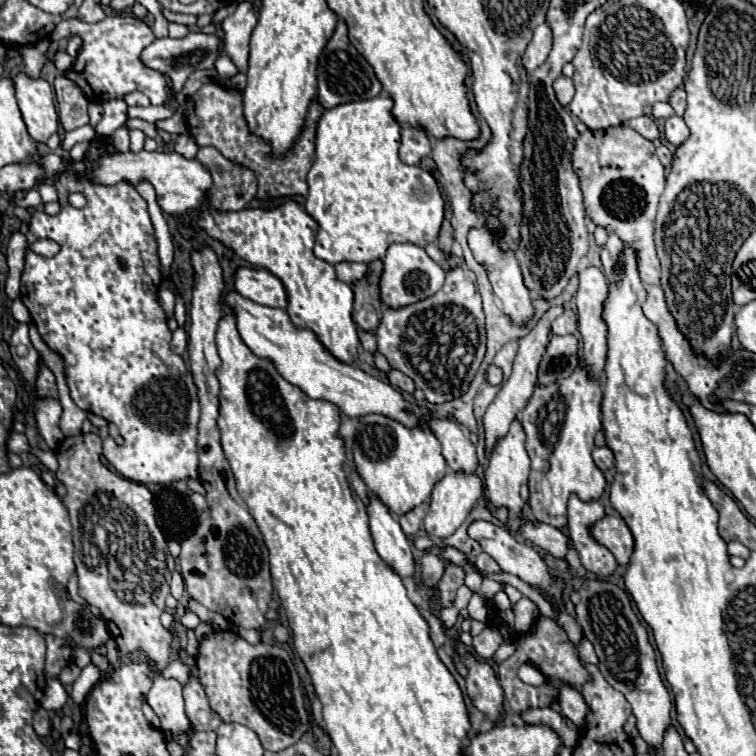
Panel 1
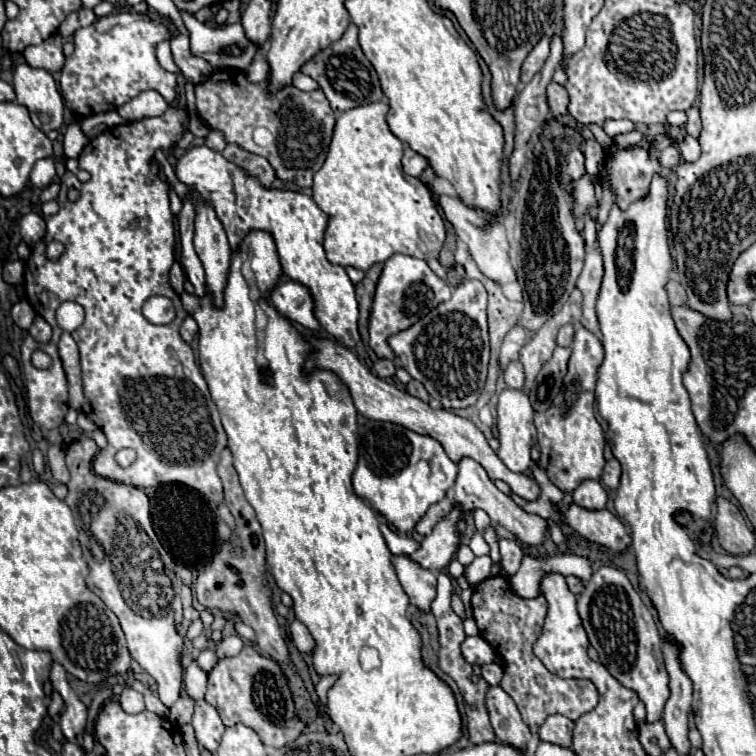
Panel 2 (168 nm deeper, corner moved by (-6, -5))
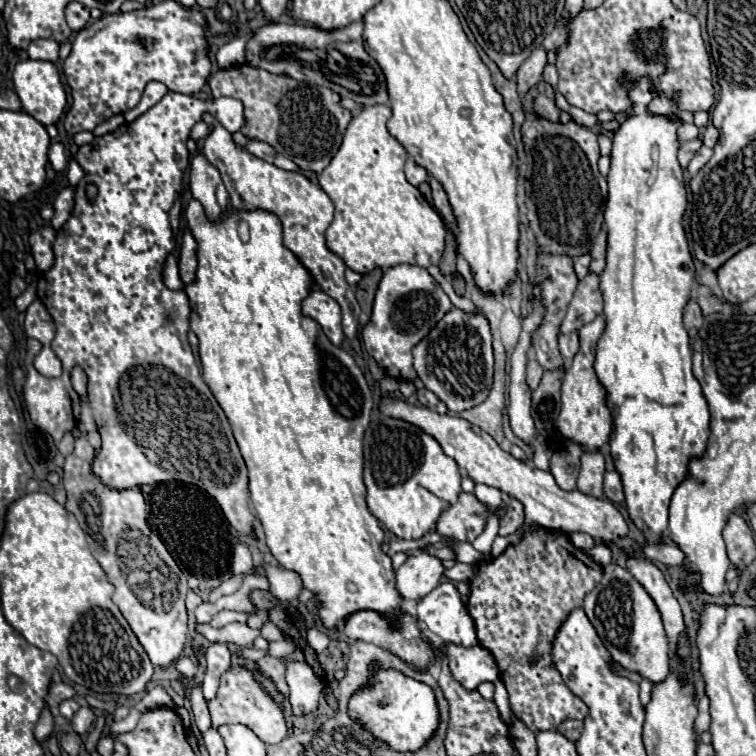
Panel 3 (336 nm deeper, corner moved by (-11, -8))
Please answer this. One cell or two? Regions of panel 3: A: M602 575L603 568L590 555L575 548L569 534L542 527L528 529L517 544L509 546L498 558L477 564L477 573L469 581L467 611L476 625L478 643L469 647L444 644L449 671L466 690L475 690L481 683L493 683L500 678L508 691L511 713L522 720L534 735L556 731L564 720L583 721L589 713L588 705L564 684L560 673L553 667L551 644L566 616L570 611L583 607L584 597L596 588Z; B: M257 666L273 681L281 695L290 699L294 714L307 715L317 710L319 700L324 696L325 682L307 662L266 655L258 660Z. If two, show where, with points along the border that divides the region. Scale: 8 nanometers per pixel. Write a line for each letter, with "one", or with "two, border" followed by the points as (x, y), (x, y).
A: two, border (479, 642), (491, 654), (499, 677)
B: two, border (286, 660), (284, 662), (284, 681), (288, 688), (287, 696)

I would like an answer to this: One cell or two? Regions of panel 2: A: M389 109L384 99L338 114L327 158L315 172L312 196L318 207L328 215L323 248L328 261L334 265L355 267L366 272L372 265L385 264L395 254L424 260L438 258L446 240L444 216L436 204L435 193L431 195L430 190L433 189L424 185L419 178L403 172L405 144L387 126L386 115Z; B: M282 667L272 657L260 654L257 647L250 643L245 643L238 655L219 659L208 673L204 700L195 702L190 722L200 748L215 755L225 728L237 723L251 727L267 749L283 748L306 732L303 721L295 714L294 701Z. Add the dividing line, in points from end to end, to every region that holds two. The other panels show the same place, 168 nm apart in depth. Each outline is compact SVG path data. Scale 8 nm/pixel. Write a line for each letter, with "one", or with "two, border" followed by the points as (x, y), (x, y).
A: one
B: two, border (203, 700), (206, 700), (216, 710), (220, 720), (226, 726)

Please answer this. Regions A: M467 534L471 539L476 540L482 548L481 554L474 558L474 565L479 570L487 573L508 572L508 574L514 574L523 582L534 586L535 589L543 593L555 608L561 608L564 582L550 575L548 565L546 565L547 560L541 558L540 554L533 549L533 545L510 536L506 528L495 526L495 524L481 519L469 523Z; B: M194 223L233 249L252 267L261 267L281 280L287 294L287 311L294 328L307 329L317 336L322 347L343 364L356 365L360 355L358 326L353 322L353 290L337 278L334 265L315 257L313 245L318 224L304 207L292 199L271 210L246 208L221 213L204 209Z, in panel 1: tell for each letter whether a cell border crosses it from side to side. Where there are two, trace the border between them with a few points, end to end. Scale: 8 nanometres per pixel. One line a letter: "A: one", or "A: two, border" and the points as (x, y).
A: two, border (482, 551), (488, 553), (502, 571)
B: one

